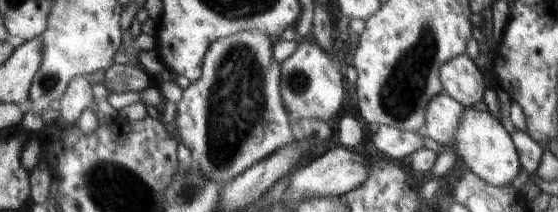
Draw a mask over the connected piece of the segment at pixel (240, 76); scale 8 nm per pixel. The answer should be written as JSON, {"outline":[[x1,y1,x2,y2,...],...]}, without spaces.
{"outline":[[259,31,237,32,213,41,203,58,199,80,183,88,181,100,176,104,178,109,174,122,180,142,191,150,193,167,205,172,213,182,221,184,238,177,298,138,280,95,281,70,273,56,273,43,273,38]]}

